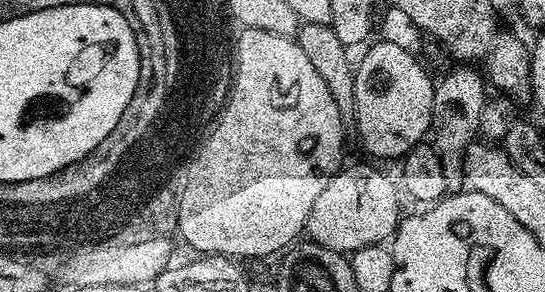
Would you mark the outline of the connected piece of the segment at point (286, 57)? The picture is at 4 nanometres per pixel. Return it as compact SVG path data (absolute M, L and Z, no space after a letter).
M247 28L238 42L237 73L233 76L233 87L230 89L228 99L217 118L218 126L215 129L213 140L209 140L205 152L199 153L199 159L191 162L191 170L185 174L185 185L177 203L177 232L197 251L194 252L197 254L212 254L230 258L273 255L276 257L278 254L284 253L305 232L305 223L311 214L311 205L317 201L319 193L325 189L327 182L331 182L335 173L341 171L343 167L341 155L345 152L347 128L341 122L341 115L335 106L335 98L331 98L331 90L327 90L327 86L323 86L323 78L319 78L315 66L311 66L307 54L303 54L296 39L271 34L267 30Z

